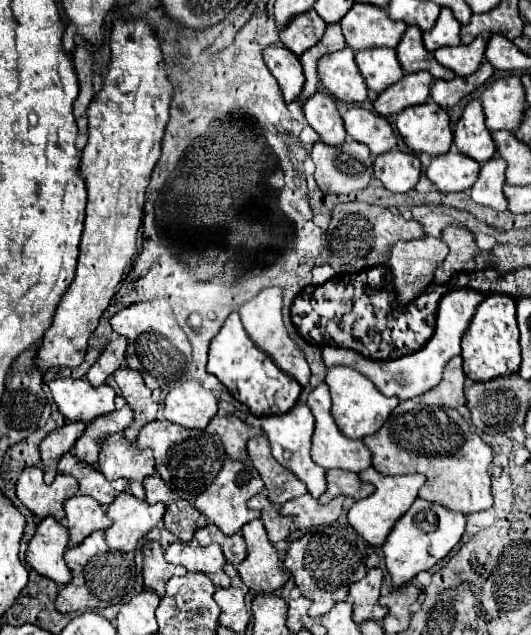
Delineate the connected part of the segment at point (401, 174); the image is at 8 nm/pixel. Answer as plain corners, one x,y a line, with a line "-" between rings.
390,150
374,160
374,176
390,192
408,192
414,188
422,172
420,160
402,150

